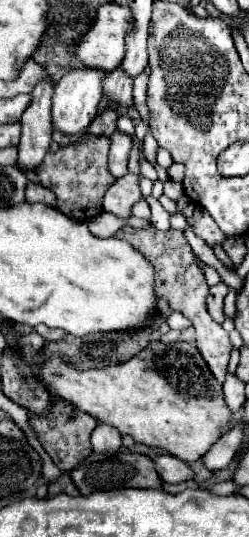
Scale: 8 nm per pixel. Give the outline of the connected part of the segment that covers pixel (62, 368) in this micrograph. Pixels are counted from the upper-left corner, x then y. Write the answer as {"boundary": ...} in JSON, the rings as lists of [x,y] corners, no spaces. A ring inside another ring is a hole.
{"boundary":[[[150,341],[132,359],[122,361],[118,365],[106,365],[102,369],[80,371],[70,365],[62,355],[54,355],[44,361],[40,359],[40,353],[34,353],[32,361],[26,361],[26,365],[30,371],[34,371],[34,379],[44,385],[50,395],[74,403],[80,411],[92,415],[98,423],[116,427],[122,435],[132,435],[138,443],[144,443],[148,447],[166,449],[170,455],[186,463],[194,463],[196,459],[200,459],[218,441],[222,427],[232,421],[232,413],[224,403],[222,385],[216,383],[200,351],[184,341]]]}

